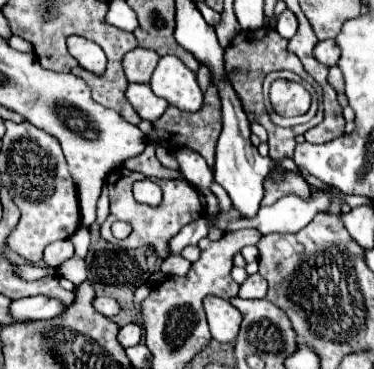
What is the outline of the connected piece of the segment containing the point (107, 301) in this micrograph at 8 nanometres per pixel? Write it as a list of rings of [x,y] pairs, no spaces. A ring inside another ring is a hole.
[[[95,297],[93,307],[95,307],[95,311],[99,311],[105,317],[115,317],[119,313],[119,303],[111,297]]]

